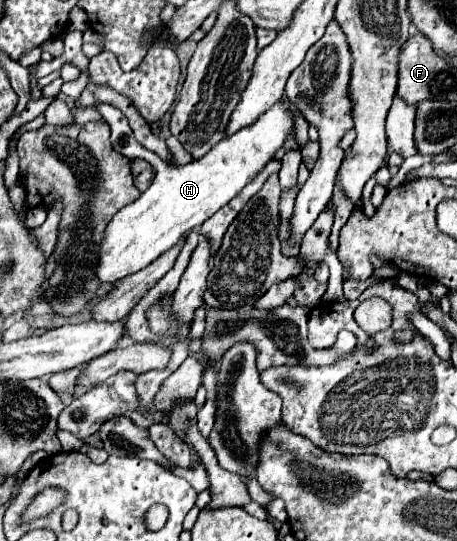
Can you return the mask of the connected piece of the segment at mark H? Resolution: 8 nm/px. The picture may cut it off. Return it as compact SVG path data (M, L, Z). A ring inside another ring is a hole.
M278 101L250 127L244 127L242 131L222 139L204 157L194 159L184 167L170 167L156 153L144 149L134 139L126 117L116 107L108 103L96 103L96 109L112 129L110 141L114 143L114 149L124 157L136 155L148 161L156 171L152 185L134 203L122 207L106 227L98 261L98 277L102 283L118 281L148 267L156 257L174 247L190 229L200 227L220 207L234 199L234 195L238 195L262 171L262 167L274 159L284 141L290 135L296 135L294 113L286 107L286 101Z

